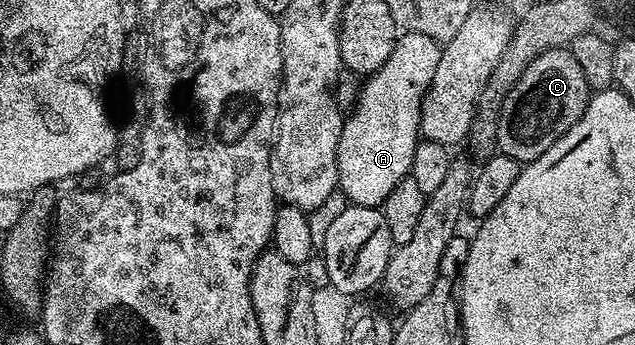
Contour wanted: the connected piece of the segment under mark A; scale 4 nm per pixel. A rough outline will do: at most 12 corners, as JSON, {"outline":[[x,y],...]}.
{"outline":[[403,32],[362,81],[338,191],[379,208],[411,174],[440,41]]}

